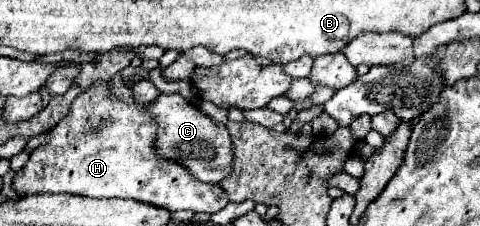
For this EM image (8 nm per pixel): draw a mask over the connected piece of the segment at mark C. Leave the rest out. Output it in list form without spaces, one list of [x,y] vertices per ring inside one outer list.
[[[159,95],[157,101],[149,103],[149,113],[159,123],[157,149],[161,157],[179,161],[199,181],[205,181],[205,183],[217,185],[231,175],[235,155],[233,155],[233,143],[225,125],[211,121],[211,117],[207,117],[199,107],[195,107],[181,95]]]

